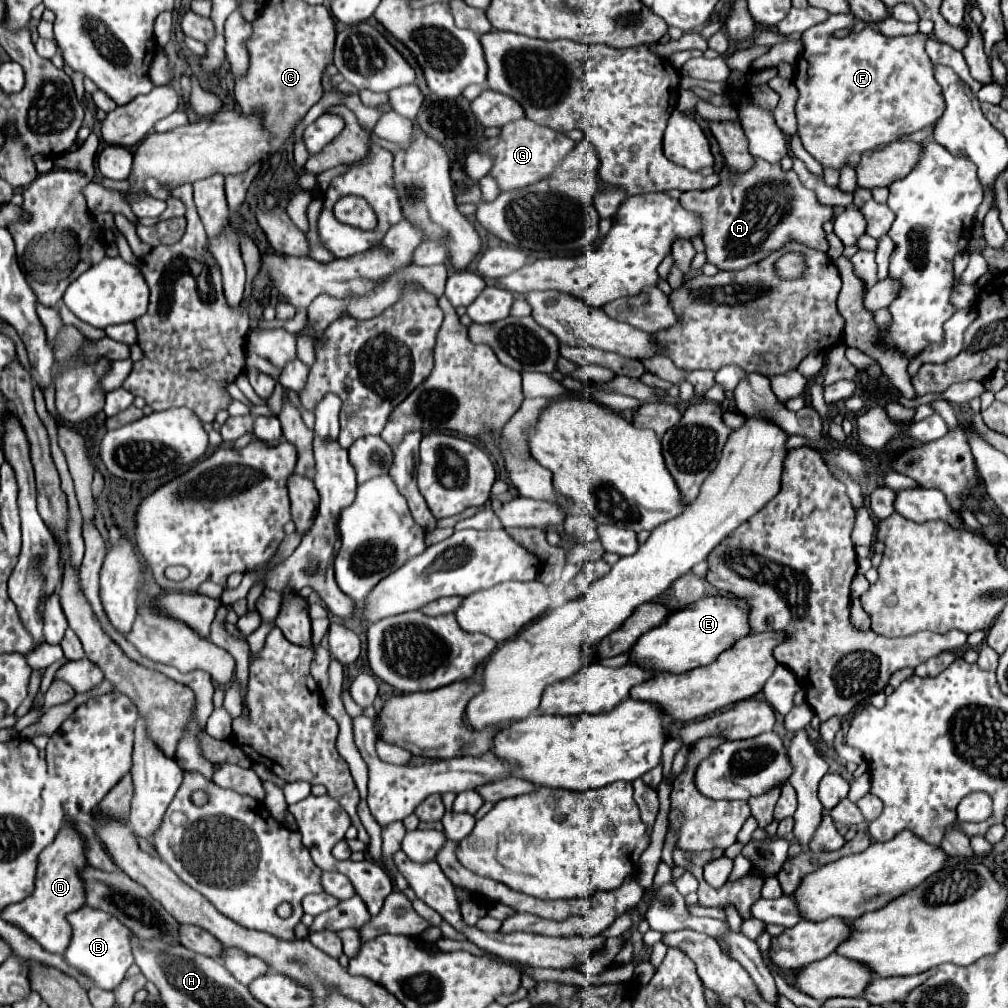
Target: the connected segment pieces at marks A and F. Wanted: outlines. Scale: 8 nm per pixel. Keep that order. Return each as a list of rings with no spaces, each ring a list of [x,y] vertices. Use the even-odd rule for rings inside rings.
[[[755,159],[755,165],[745,173],[731,173],[727,169],[721,169],[719,183],[711,189],[703,191],[685,191],[679,201],[689,207],[689,211],[695,211],[703,219],[703,241],[707,245],[707,261],[713,263],[721,271],[739,271],[743,267],[749,267],[753,263],[759,263],[773,251],[779,251],[785,243],[797,241],[817,251],[827,251],[829,243],[825,239],[823,223],[833,219],[833,209],[821,205],[815,199],[813,191],[807,191],[803,183],[799,181],[797,173],[793,169],[783,171],[779,163],[767,163],[765,159]]]
[[[823,21],[807,29],[801,41],[805,49],[795,65],[795,87],[799,91],[795,103],[797,129],[803,147],[823,167],[839,169],[845,163],[855,167],[863,151],[897,141],[905,133],[925,129],[933,125],[935,119],[939,119],[939,115],[943,113],[943,95],[939,95],[939,83],[935,83],[935,77],[931,75],[931,59],[927,59],[925,53],[927,35],[915,33],[907,37],[885,37],[867,25],[859,33],[837,39],[833,37],[833,29],[829,31],[827,21]]]

